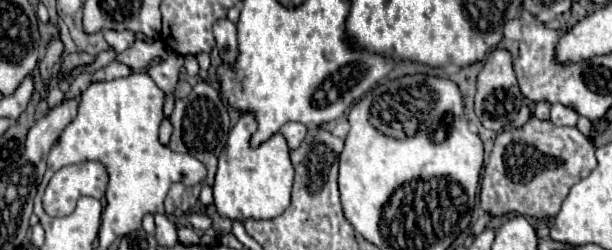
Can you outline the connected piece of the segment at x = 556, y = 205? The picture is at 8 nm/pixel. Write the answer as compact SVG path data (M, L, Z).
M532 116L522 128L514 132L504 130L496 136L480 186L482 208L492 216L520 214L554 218L570 188L596 166L594 152L594 144L578 128L554 126L550 120Z

